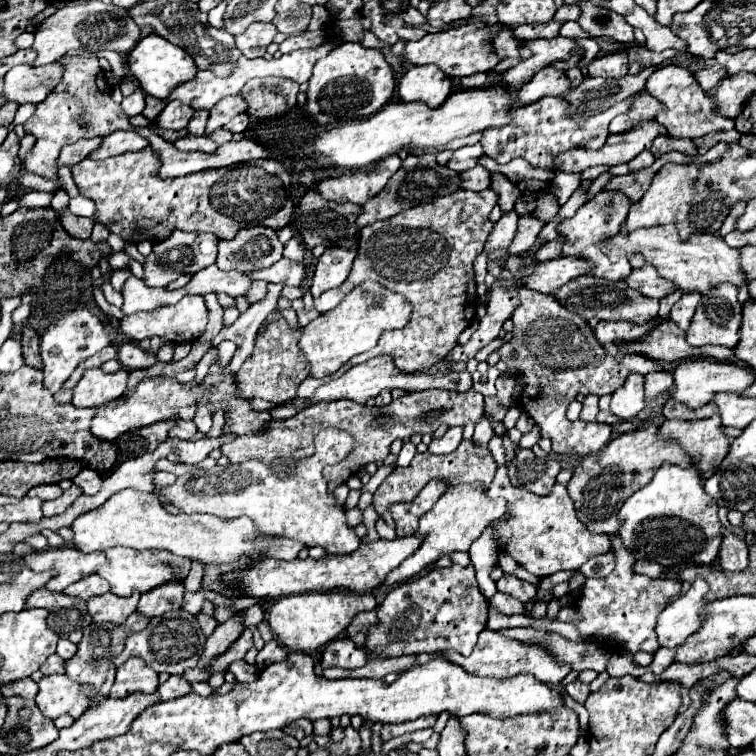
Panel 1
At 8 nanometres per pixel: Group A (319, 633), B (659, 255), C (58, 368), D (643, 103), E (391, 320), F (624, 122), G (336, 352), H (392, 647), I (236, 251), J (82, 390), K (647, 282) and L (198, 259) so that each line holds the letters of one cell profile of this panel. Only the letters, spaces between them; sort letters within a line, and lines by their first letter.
A
B
C
D F
E G
H
I
J
K
L

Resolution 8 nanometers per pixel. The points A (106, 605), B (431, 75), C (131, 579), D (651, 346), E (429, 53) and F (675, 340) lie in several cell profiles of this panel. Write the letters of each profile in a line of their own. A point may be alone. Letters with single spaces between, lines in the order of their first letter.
A
B
C
D F
E

